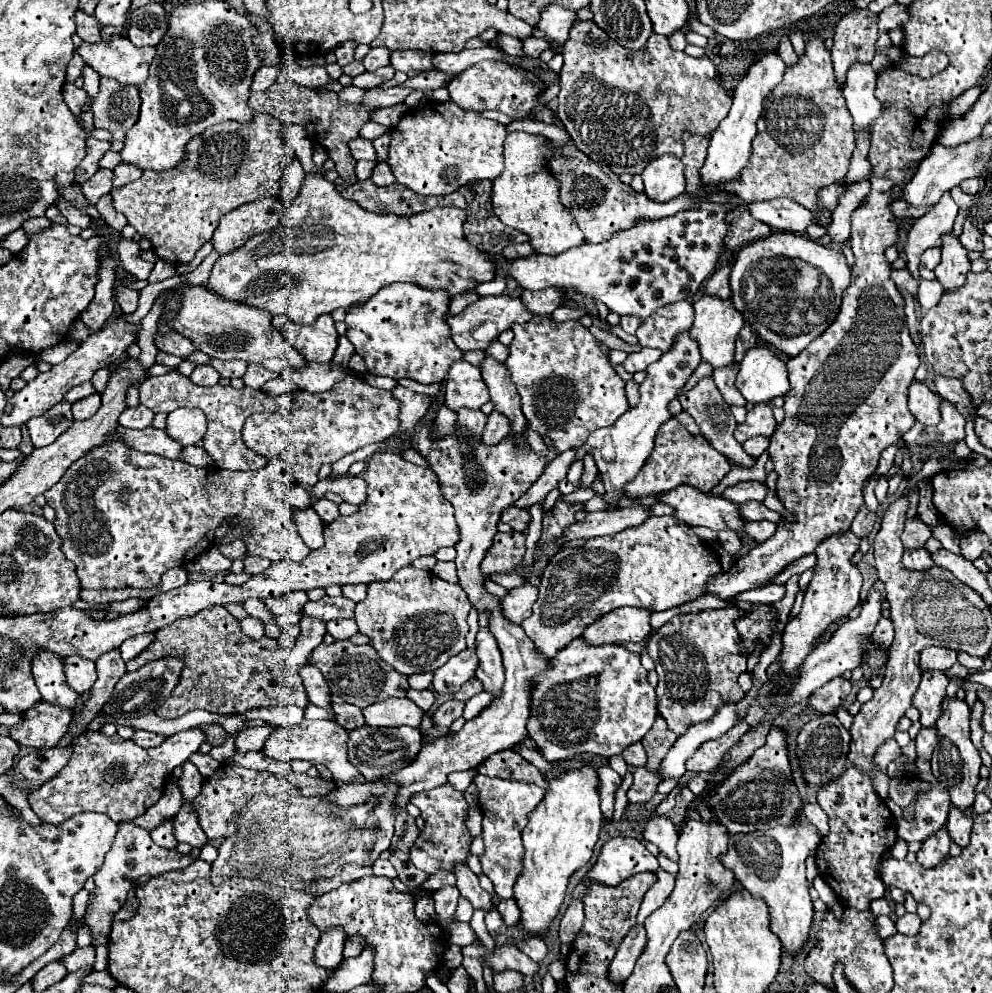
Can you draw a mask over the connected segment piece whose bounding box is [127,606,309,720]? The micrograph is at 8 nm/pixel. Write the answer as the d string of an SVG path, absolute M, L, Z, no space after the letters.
M213 606L193 618L177 620L175 624L155 632L151 646L137 658L127 662L127 670L139 670L147 662L179 656L185 660L181 680L171 696L155 710L157 716L173 720L191 710L207 710L213 714L245 714L253 708L269 706L309 706L299 674L291 674L285 666L287 650L279 648L273 638L251 638L241 632L239 620L223 606Z

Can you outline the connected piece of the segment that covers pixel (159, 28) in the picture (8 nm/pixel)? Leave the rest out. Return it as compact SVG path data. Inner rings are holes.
M147 4L133 12L127 38L139 48L157 46L165 32L167 32L167 18L165 18L163 6Z

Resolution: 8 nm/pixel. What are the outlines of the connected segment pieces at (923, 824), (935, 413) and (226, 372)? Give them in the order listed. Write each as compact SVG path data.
M915 758L915 766L917 766L917 772L913 774L913 778L931 784L931 788L917 794L917 800L913 804L915 806L913 822L904 818L897 819L897 835L905 842L913 842L913 840L923 842L929 836L933 836L933 832L941 830L947 824L947 816L951 808L949 794L945 786L931 774L929 760Z
M913 382L909 386L909 410L917 418L917 422L925 426L937 426L939 424L939 396L933 394L925 382Z
M209 360L209 366L213 366L223 378L241 378L247 370L247 364L243 360Z

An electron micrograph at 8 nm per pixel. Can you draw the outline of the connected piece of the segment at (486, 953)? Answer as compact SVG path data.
M475 942L473 946L463 948L465 956L471 956L479 962L487 962L493 974L505 972L505 970L515 970L525 976L533 976L539 970L539 964L533 962L527 954L523 954L517 946L505 944L505 946L495 946L493 950L487 950L481 942Z

